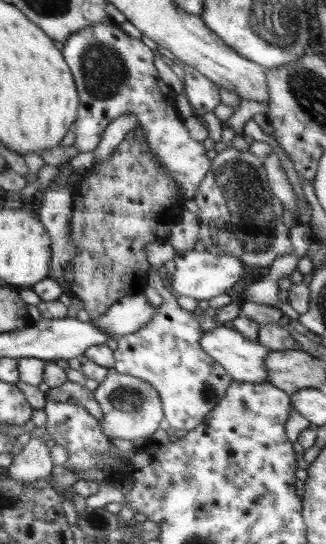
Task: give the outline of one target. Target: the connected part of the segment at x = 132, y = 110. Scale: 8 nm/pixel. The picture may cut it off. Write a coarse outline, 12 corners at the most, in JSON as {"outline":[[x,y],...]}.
{"outline":[[120,25],[65,40],[78,152],[135,114],[192,199],[212,162],[174,112],[154,52]]}

